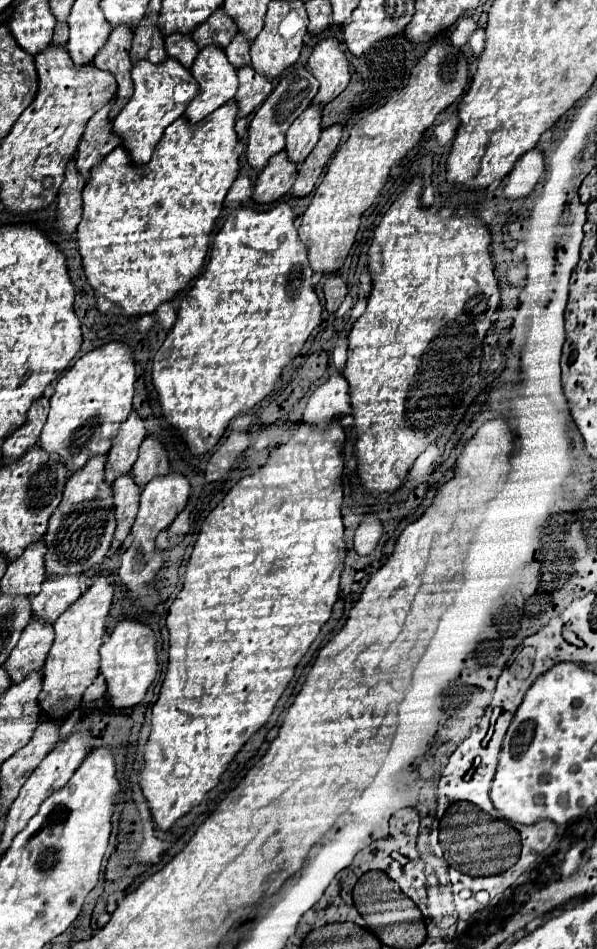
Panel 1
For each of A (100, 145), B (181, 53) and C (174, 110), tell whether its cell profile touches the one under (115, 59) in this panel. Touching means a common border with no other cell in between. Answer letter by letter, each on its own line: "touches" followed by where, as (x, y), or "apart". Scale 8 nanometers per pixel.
A: touches (110, 110)
B: apart
C: touches (132, 93)

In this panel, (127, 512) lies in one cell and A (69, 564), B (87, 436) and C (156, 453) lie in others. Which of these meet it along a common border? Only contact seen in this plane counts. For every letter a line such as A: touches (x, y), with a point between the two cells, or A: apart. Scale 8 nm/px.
A: touches (114, 511)
B: apart
C: touches (134, 480)

